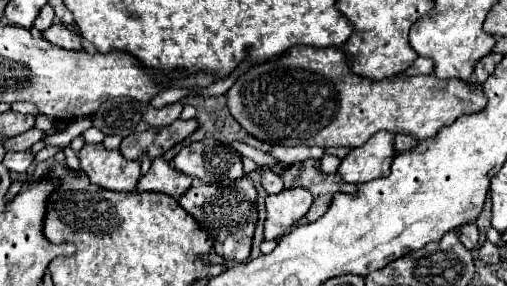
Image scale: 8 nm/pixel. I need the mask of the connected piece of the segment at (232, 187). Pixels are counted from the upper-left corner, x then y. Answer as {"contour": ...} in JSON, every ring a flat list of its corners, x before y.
{"contour":[[244,176,238,182,224,182,224,184,202,184,202,180,194,180,192,188,178,200,180,206,196,218,196,222,214,236,214,252,220,254,224,260,246,262,250,256,254,224,258,220,256,210,256,188,250,176]]}

